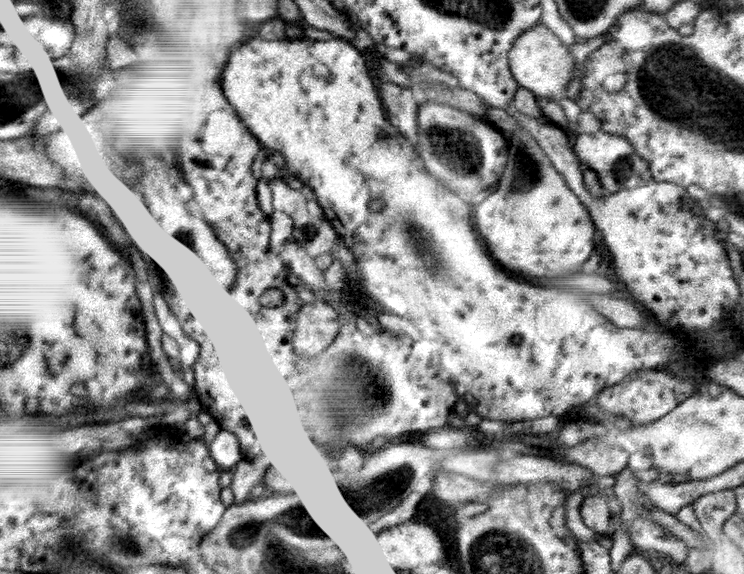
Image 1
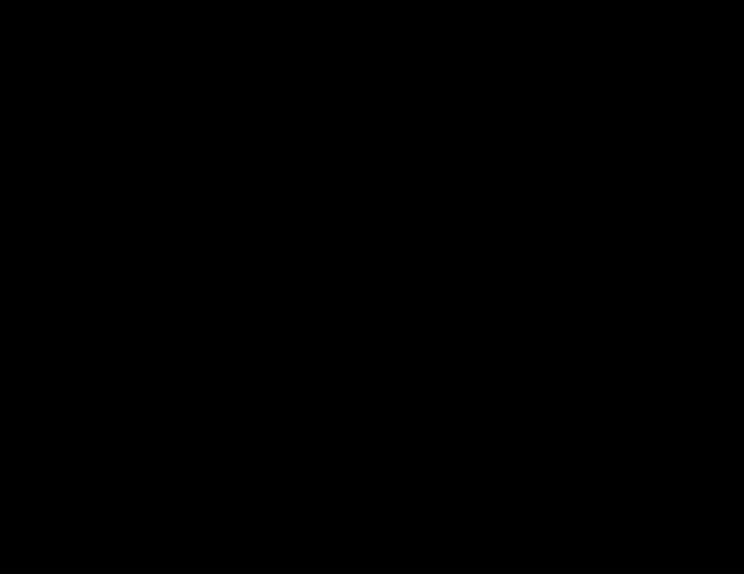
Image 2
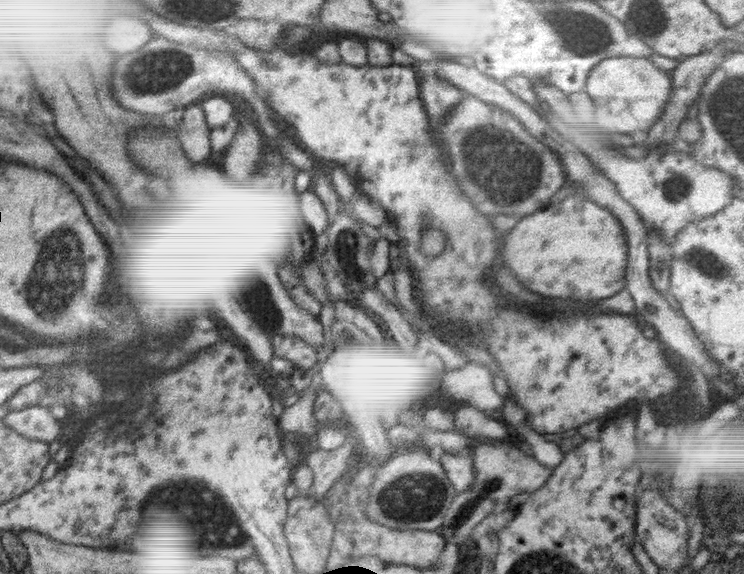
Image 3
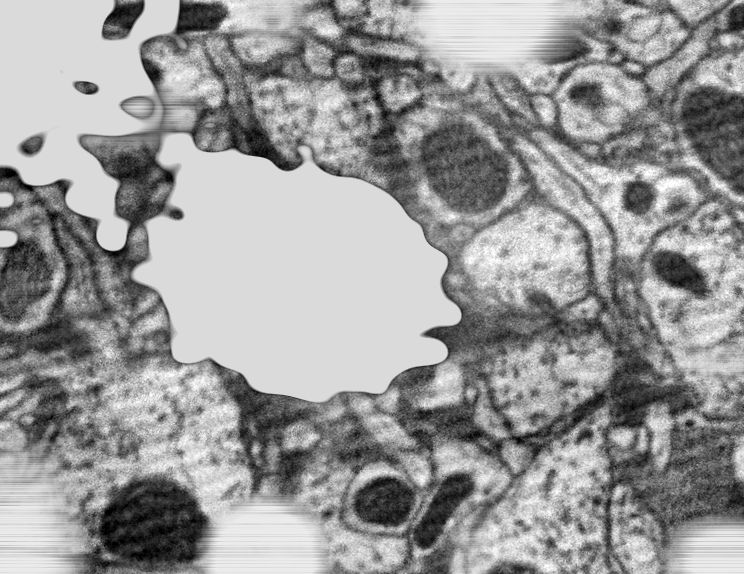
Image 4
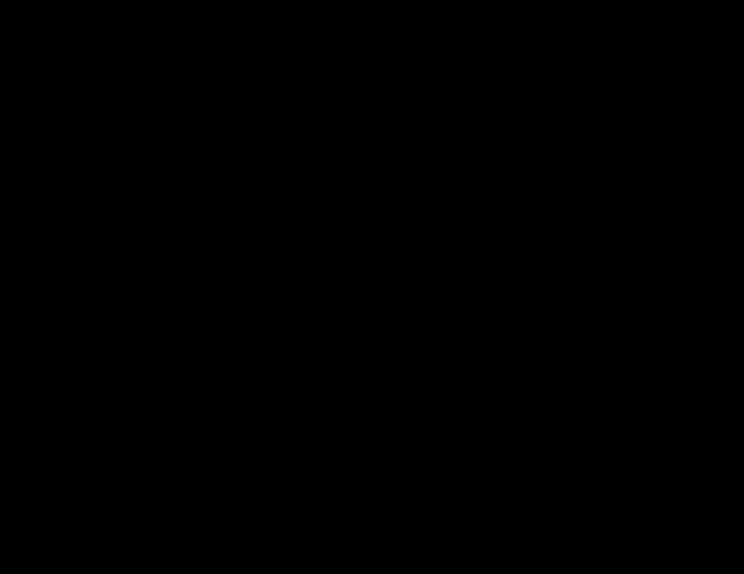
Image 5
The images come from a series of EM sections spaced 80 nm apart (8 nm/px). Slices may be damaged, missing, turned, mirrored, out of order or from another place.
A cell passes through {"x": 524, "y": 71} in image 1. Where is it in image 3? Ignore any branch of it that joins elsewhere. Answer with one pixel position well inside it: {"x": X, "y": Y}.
{"x": 630, "y": 94}

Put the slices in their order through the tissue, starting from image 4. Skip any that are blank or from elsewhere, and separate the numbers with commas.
4, 3, 1

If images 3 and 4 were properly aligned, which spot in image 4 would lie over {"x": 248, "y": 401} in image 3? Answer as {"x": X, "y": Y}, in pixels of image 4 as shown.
{"x": 214, "y": 409}

